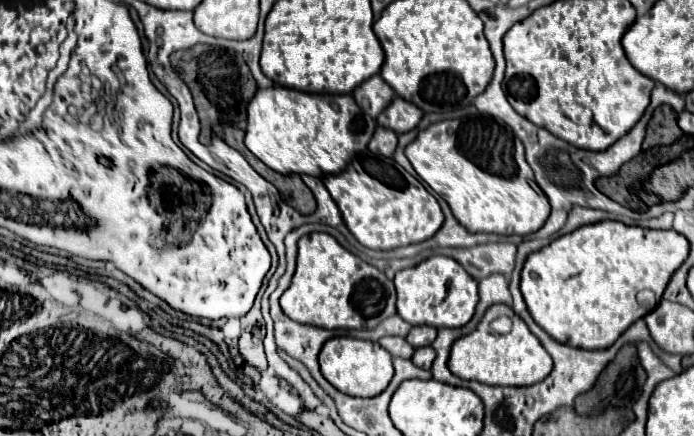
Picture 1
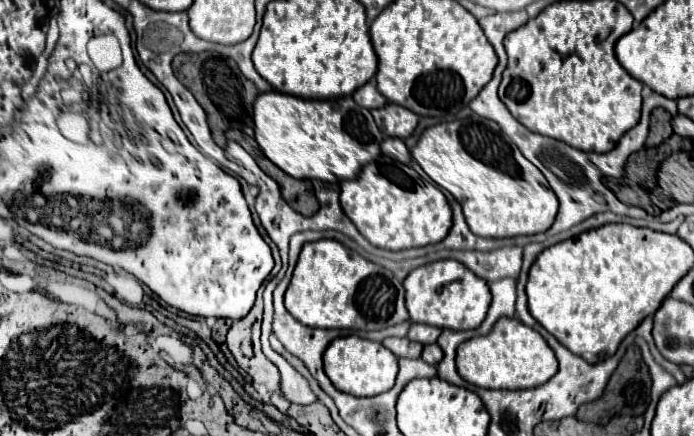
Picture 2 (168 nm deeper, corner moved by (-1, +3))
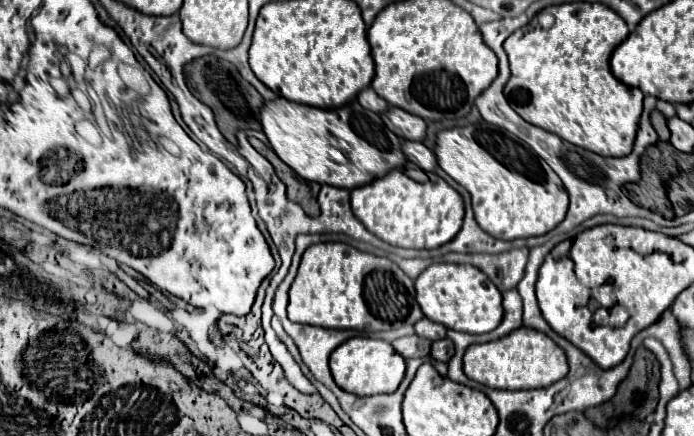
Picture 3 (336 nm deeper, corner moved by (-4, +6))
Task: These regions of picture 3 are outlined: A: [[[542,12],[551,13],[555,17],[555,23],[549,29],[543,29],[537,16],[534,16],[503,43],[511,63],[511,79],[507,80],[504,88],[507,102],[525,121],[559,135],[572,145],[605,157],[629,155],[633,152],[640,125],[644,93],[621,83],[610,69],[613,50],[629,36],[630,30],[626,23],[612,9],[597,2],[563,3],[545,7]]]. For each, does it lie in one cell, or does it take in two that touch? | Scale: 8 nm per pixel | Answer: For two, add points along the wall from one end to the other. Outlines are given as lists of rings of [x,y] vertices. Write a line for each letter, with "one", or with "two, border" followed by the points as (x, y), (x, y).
A: one

